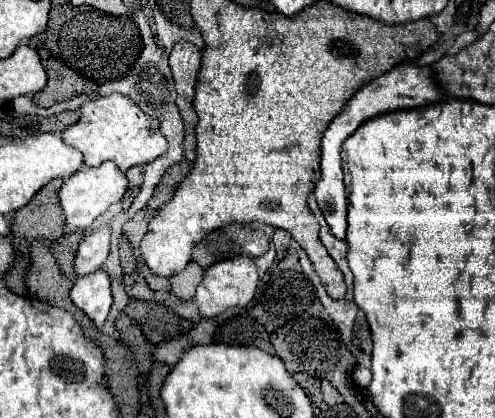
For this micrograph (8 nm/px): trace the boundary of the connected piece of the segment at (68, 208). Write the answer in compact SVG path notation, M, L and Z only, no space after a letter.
M105 161L99 167L79 169L75 175L65 179L65 183L59 191L59 201L61 201L61 207L65 211L67 229L87 229L87 227L91 227L91 223L101 213L105 213L113 203L123 199L127 187L129 187L129 181L127 181L125 173L119 167L115 167L115 163L111 163L111 161Z

